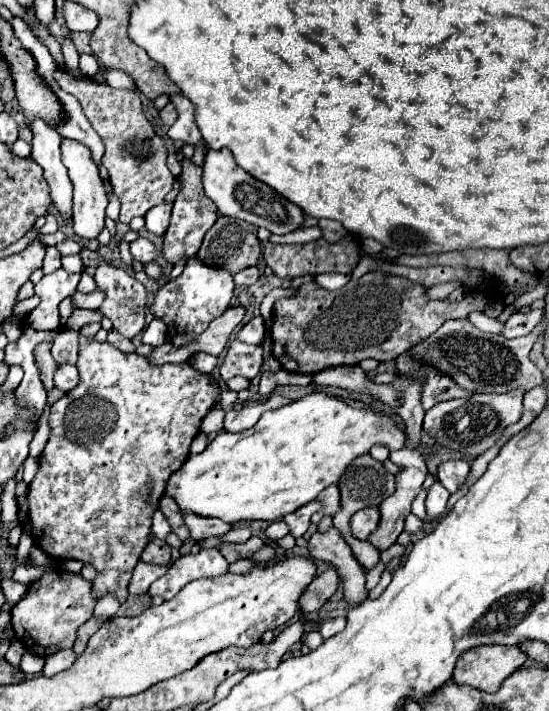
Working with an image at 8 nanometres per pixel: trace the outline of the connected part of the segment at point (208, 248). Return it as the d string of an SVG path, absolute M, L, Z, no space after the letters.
M220 215L212 229L206 233L198 257L206 265L224 267L232 275L256 265L260 259L260 241L256 237L256 225L236 217Z

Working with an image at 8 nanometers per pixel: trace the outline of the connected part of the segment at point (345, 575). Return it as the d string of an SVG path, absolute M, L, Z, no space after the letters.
M330 529L326 533L314 533L308 541L309 556L313 560L332 562L341 578L344 599L350 605L362 603L366 593L366 569L358 563L358 559L352 555L348 543L344 543L342 535L336 529Z

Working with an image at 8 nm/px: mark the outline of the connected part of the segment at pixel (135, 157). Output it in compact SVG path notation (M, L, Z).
M56 71L54 79L64 91L72 93L80 101L84 115L104 141L106 153L102 157L102 165L108 169L110 185L122 203L120 221L130 223L134 217L146 215L154 205L164 203L164 197L172 191L176 177L166 167L168 151L162 137L154 133L150 121L142 113L140 95L132 89L112 89L110 85L102 87L92 79L74 79L66 71Z

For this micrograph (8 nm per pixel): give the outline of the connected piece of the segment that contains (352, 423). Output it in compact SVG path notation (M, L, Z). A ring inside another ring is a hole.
M318 391L300 397L276 411L262 413L258 423L246 431L218 433L202 453L190 455L184 465L172 473L166 485L166 495L174 497L182 511L190 511L202 517L218 517L226 523L248 519L278 521L302 505L314 501L326 487L340 483L348 465L358 455L370 453L374 445L384 445L390 451L396 451L404 445L404 431L388 413L378 411L372 405L354 409L336 395Z

